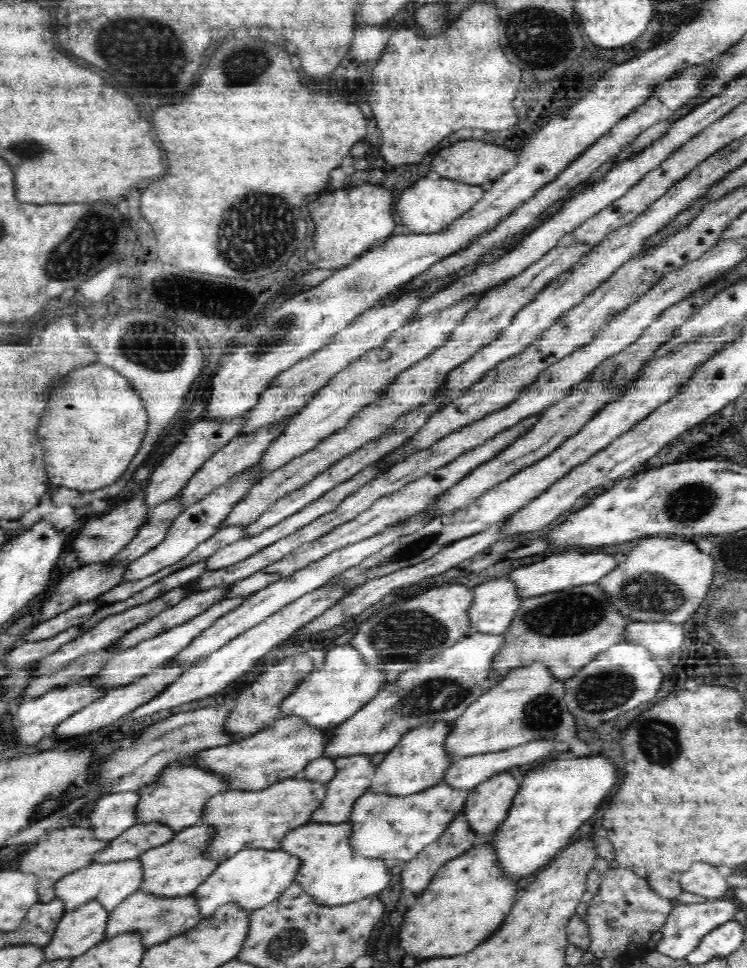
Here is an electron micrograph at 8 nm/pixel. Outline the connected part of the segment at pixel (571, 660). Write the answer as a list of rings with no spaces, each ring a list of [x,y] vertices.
[[[597,583],[522,599],[512,624],[503,633],[504,646],[492,660],[492,671],[505,676],[513,669],[540,664],[556,680],[568,680],[598,654],[606,652],[618,641],[626,640],[624,634],[629,620],[608,600]]]

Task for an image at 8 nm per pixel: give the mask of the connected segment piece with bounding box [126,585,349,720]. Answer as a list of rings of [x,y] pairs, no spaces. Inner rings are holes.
[[[322,585],[320,588],[312,590],[312,592],[307,592],[304,596],[297,598],[294,602],[290,602],[278,612],[272,614],[270,618],[264,619],[264,622],[260,622],[258,626],[254,626],[240,634],[240,636],[236,636],[234,640],[230,640],[226,646],[222,646],[214,654],[206,656],[206,658],[202,659],[202,662],[198,662],[194,668],[190,668],[177,680],[174,680],[164,692],[160,692],[150,702],[146,702],[147,704],[136,708],[134,714],[126,716],[126,720],[128,718],[136,720],[136,718],[150,716],[150,714],[153,715],[165,709],[187,704],[192,700],[206,698],[206,696],[210,696],[214,692],[220,692],[222,688],[232,684],[232,680],[236,680],[238,676],[242,676],[244,672],[248,672],[255,664],[258,664],[266,653],[271,649],[275,649],[280,642],[290,639],[298,630],[306,627],[308,622],[318,619],[322,612],[326,612],[334,604],[338,604],[348,593],[344,585]]]

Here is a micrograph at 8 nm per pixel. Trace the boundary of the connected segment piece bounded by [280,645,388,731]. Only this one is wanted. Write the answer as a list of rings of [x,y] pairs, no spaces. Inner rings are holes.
[[[336,646],[326,654],[324,664],[319,669],[312,669],[306,680],[297,684],[292,692],[281,700],[280,713],[282,717],[298,717],[308,726],[327,731],[352,718],[387,684],[386,676],[376,669],[366,667],[360,653],[352,646]]]

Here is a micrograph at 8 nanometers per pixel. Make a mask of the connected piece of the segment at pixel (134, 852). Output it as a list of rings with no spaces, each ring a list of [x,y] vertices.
[[[138,822],[120,836],[109,841],[108,846],[92,855],[94,863],[109,863],[136,859],[146,849],[164,844],[175,835],[169,826],[160,823]]]

